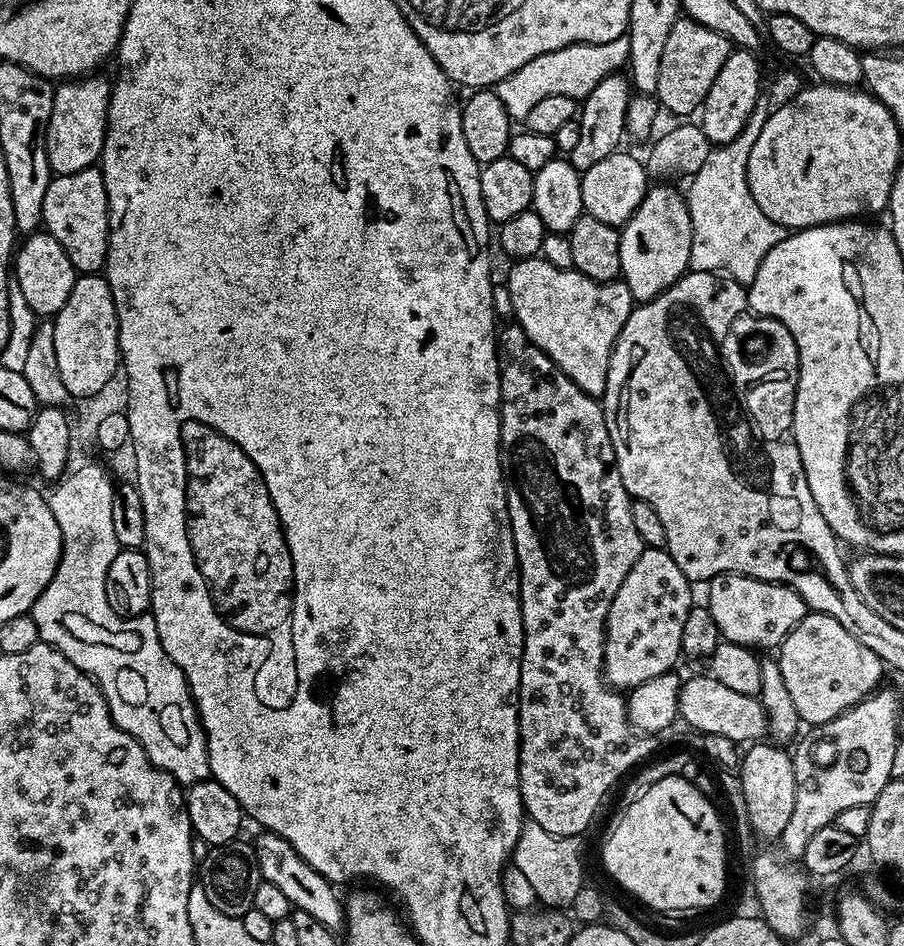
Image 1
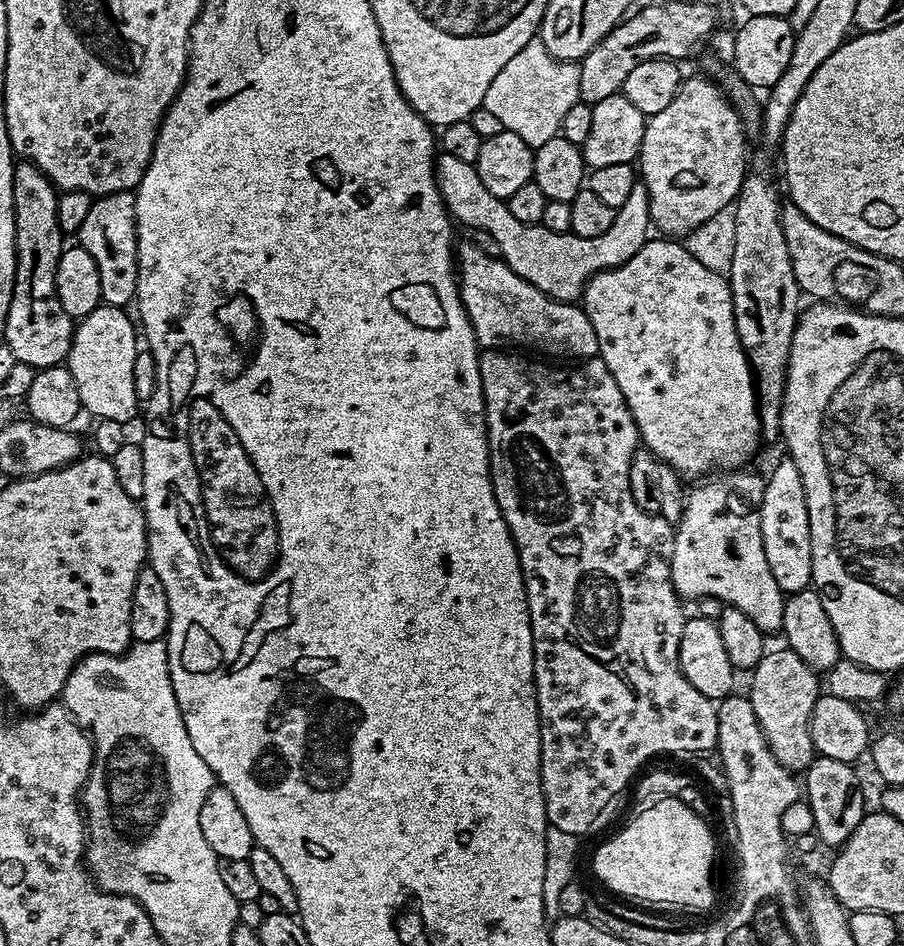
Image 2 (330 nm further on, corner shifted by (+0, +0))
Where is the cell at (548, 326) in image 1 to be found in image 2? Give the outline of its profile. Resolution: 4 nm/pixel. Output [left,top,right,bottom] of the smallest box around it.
[435,151,650,301]

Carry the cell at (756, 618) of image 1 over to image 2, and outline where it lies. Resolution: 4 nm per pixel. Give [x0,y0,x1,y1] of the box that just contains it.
[760,458,812,594]

